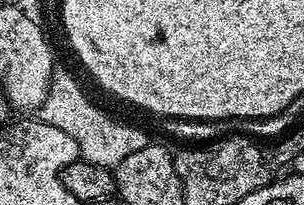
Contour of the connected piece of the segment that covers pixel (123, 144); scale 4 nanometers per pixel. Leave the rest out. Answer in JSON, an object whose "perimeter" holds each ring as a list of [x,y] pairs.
{"perimeter":[[[68,74],[53,75],[47,98],[40,107],[40,118],[74,138],[78,143],[81,159],[103,168],[115,169],[127,155],[142,150],[150,142],[150,136],[142,129],[124,124],[96,106]]]}

